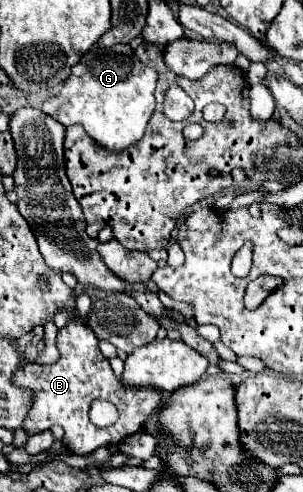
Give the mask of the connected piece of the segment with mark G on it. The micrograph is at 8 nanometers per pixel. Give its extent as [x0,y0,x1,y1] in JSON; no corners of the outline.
[41,45,157,151]

